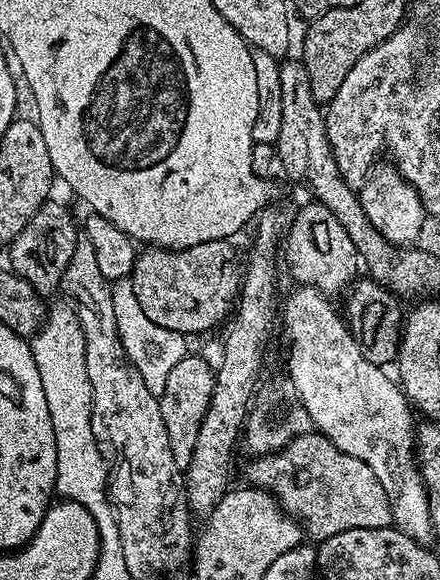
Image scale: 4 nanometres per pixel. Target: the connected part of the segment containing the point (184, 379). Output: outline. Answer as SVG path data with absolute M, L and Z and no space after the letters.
M193 355L184 356L180 359L180 363L176 363L176 367L172 367L172 372L169 373L167 381L164 382L164 391L158 397L160 415L164 419L164 431L168 431L168 447L172 447L172 459L176 459L176 467L180 470L185 471L192 463L192 453L196 451L201 423L208 411L208 403L212 399L215 376L215 366L209 365L204 358L193 357Z

